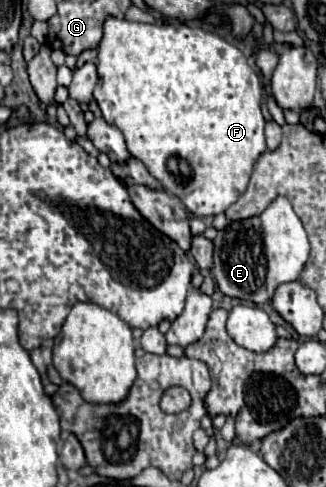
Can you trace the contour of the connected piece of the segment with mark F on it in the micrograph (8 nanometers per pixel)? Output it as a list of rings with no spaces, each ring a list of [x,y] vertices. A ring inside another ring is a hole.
[[[106,17],[104,37],[98,45],[98,77],[100,79],[98,79],[98,85],[94,89],[94,99],[98,101],[102,117],[106,119],[106,123],[116,125],[124,133],[130,155],[134,155],[136,159],[142,159],[142,163],[146,163],[146,169],[150,171],[150,175],[154,175],[162,183],[164,191],[170,191],[170,195],[178,197],[180,203],[190,213],[194,213],[196,217],[224,213],[232,203],[238,201],[238,197],[248,187],[248,181],[250,181],[252,167],[254,167],[256,159],[266,151],[264,117],[262,117],[262,111],[260,111],[260,97],[262,97],[260,77],[248,65],[246,55],[238,47],[234,47],[232,43],[228,43],[226,39],[222,39],[220,35],[216,35],[212,31],[206,31],[206,29],[194,27],[194,25],[186,25],[186,23],[148,25],[148,23],[132,23],[132,21],[126,21],[126,19]]]

